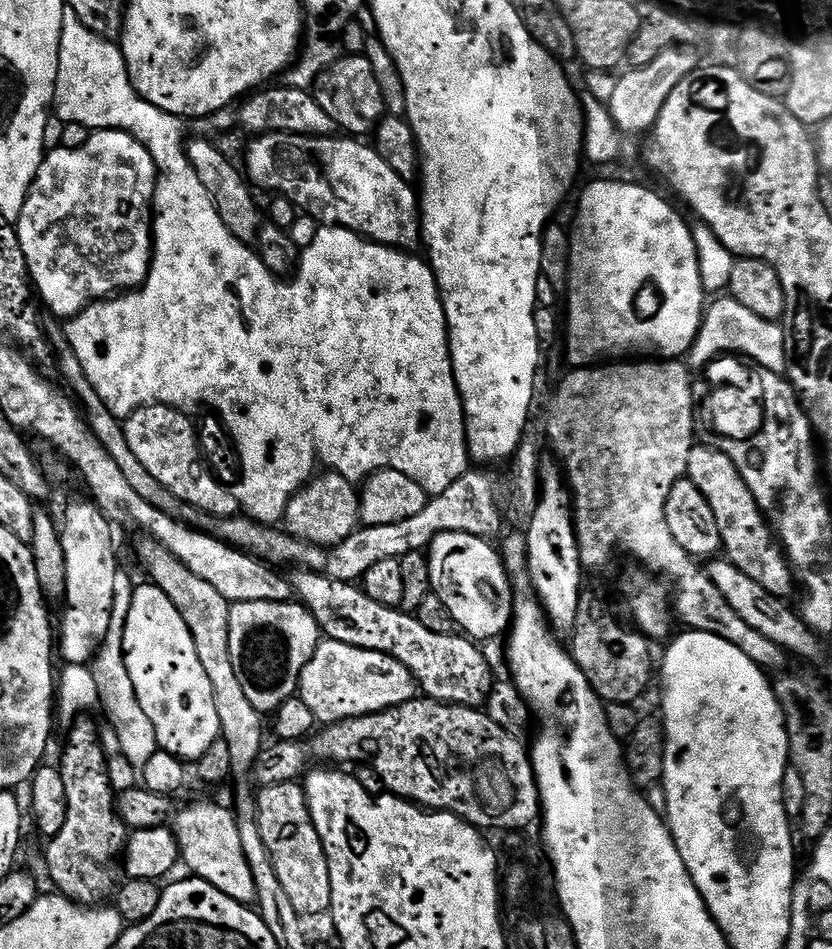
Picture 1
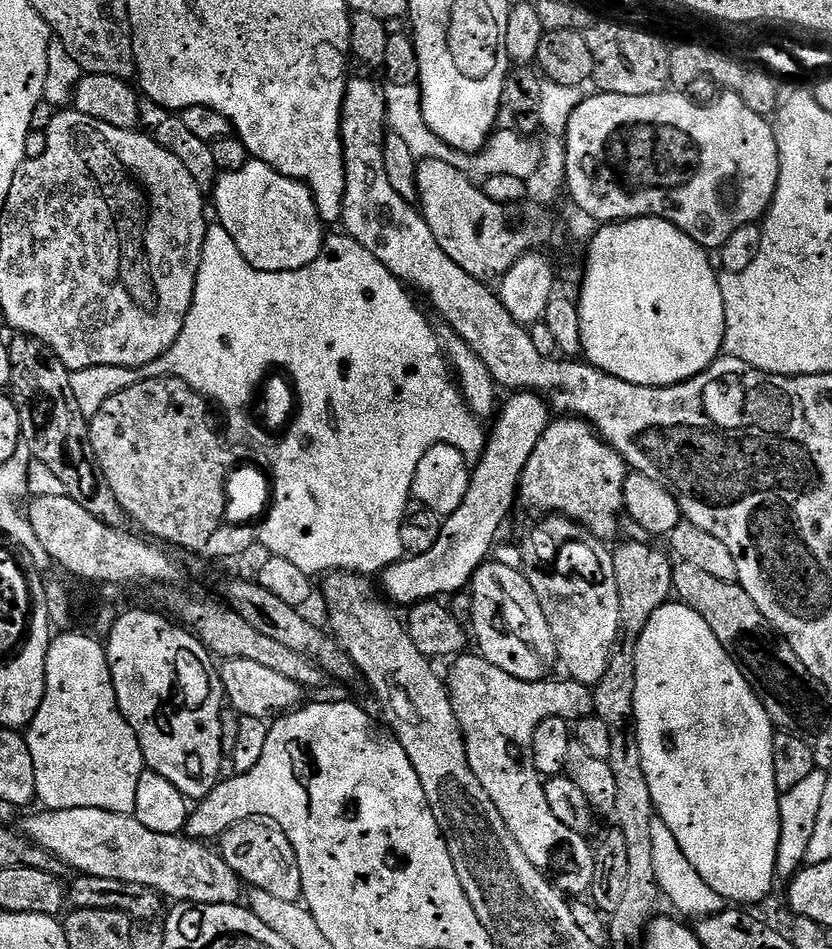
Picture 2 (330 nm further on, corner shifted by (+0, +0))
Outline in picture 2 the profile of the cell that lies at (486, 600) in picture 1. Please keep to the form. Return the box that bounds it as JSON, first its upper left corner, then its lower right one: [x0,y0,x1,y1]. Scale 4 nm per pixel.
[470,562,557,680]

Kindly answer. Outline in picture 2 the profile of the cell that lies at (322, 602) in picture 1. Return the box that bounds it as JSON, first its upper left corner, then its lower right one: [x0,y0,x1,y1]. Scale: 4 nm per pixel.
[446,654,596,898]

